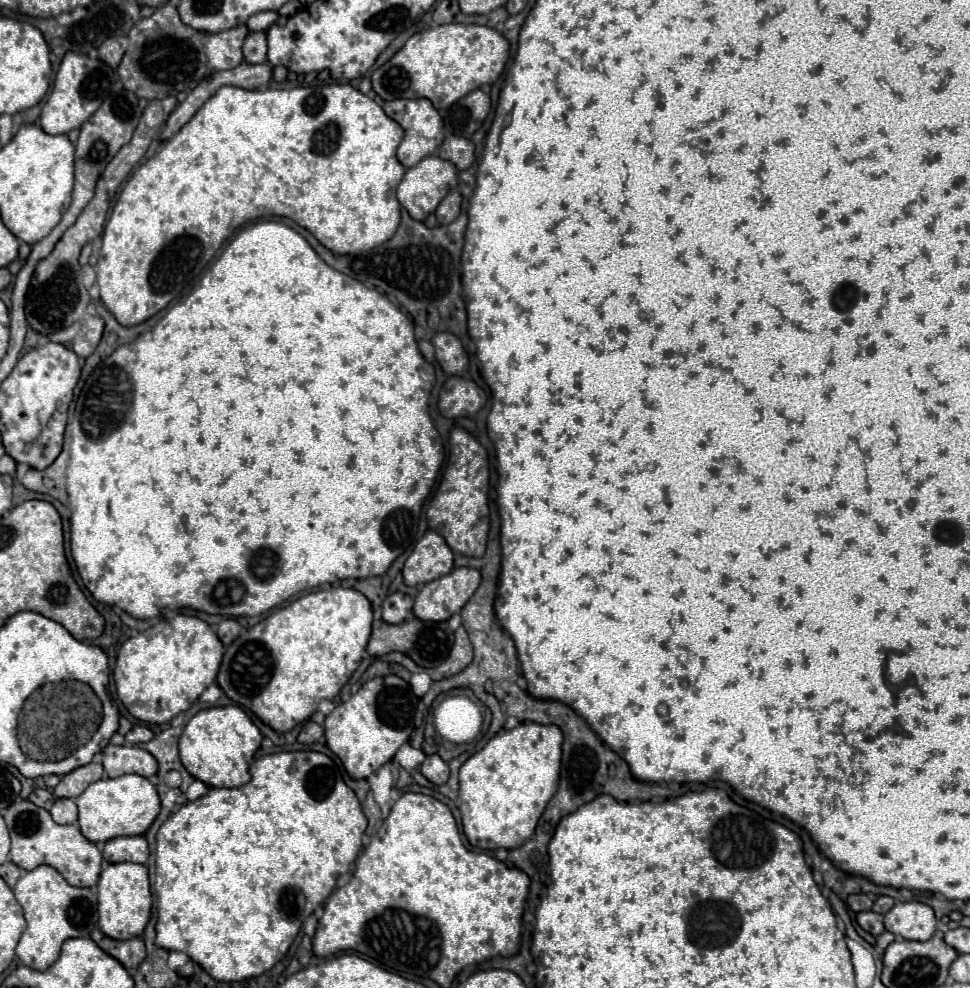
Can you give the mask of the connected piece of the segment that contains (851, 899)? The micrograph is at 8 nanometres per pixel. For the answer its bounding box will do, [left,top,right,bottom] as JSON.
[846,894,872,912]

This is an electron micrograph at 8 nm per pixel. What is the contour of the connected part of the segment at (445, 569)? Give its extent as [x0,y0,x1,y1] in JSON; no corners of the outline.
[402,530,454,586]

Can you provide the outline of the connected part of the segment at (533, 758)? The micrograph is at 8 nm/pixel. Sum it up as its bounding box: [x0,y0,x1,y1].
[458,722,564,850]

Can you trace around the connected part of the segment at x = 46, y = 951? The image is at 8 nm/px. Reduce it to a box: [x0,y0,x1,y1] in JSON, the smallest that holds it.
[14,864,96,970]

